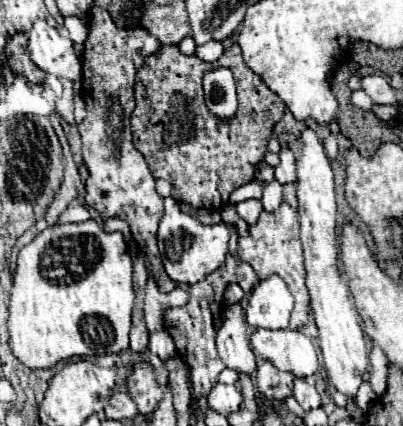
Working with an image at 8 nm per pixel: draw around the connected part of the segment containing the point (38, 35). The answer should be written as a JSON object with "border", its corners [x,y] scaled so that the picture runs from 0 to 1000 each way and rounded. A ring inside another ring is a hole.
{"border":[[[82,52],[72,70],[67,117],[77,141],[107,164],[141,183],[201,188],[201,141],[181,117],[181,99],[156,89],[117,52]],[[196,141],[196,146],[191,146]]]}

